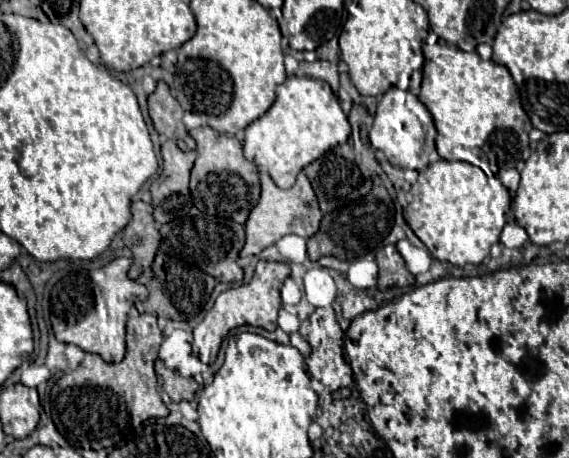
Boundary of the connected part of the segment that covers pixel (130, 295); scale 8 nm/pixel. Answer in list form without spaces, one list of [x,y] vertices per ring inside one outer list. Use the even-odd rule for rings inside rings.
[[[119,257],[109,265],[89,273],[85,269],[67,273],[51,289],[51,321],[55,337],[63,343],[73,343],[89,353],[101,353],[109,363],[119,363],[126,353],[127,312],[135,301],[147,297],[147,289],[129,279],[127,271],[133,259]]]

